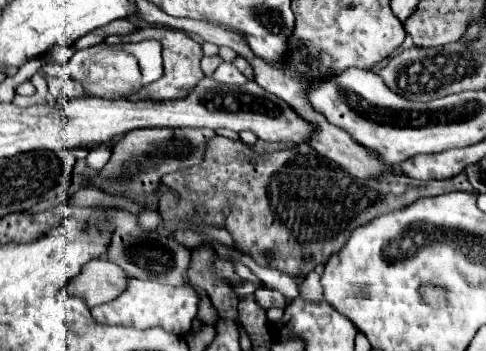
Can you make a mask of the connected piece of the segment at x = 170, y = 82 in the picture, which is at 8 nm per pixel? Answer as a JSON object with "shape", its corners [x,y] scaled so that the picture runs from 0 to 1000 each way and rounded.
{"shape":[[[305,74],[272,91],[267,103],[222,103],[214,120],[218,125],[263,125],[263,120],[288,120],[300,108],[317,108],[333,125],[333,165],[337,165],[337,217],[309,245],[296,245],[284,268],[272,268],[272,285],[366,285],[383,279],[383,268],[420,222],[412,199],[412,171],[416,171],[416,142],[403,114],[395,114],[383,91],[358,85],[358,80],[329,80],[329,74]]]}

